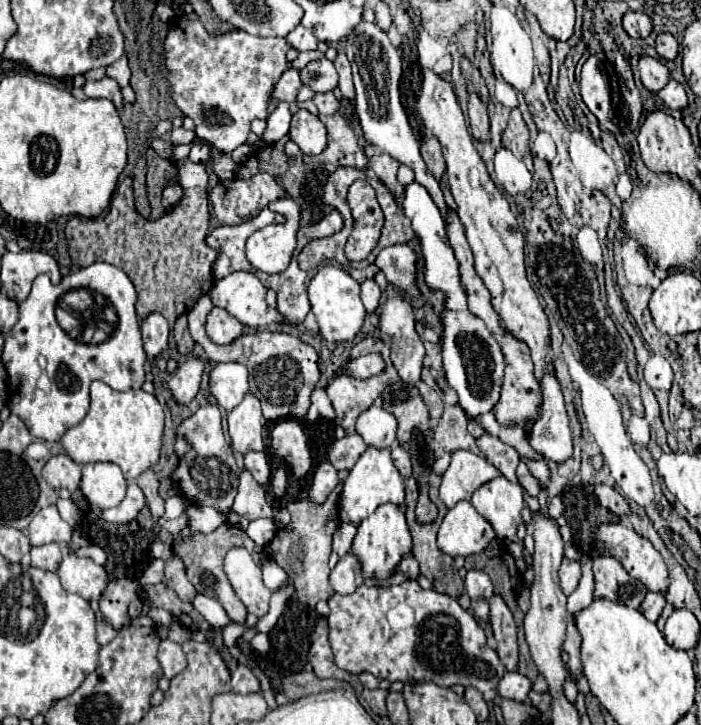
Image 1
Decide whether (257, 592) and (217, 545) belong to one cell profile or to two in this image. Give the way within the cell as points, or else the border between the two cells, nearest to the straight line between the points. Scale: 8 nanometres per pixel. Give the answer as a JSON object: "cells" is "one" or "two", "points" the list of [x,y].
{"cells":"two","points":[[246,608],[241,599],[237,597],[223,569],[225,555],[231,547],[241,546],[246,549]]}

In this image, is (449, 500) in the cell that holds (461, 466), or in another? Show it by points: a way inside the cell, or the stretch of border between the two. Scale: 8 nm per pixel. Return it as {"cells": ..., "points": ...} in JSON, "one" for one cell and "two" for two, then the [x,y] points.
{"cells":"one","points":[[453,482]]}

